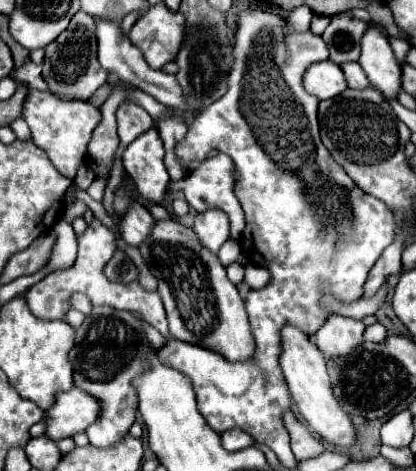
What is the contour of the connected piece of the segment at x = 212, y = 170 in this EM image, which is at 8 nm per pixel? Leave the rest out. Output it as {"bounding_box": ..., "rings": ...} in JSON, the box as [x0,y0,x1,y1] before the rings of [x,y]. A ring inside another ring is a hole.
{"bounding_box":[167,154,245,238],"rings":[[[217,154],[213,158],[207,158],[195,172],[191,172],[187,178],[185,178],[185,190],[179,190],[179,182],[171,182],[167,186],[167,192],[173,194],[173,192],[183,192],[185,194],[185,200],[189,202],[189,206],[197,212],[203,212],[207,208],[221,208],[227,216],[229,216],[229,222],[231,222],[231,238],[239,238],[243,228],[245,228],[245,218],[243,218],[243,210],[241,210],[241,204],[233,192],[233,186],[235,186],[235,168],[233,168],[233,162],[227,154]]]}

